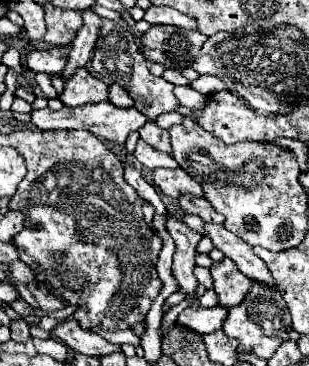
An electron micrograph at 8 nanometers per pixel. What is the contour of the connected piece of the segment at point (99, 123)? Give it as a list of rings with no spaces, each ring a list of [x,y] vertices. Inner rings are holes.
[[[110,102],[82,104],[82,106],[76,106],[76,108],[64,106],[58,112],[54,112],[50,108],[32,112],[32,126],[38,128],[38,130],[60,130],[60,128],[64,128],[64,130],[88,130],[94,136],[98,136],[102,140],[108,140],[108,142],[114,142],[114,144],[120,144],[120,146],[124,146],[128,134],[132,130],[142,128],[146,124],[146,120],[148,118],[142,112],[138,112],[136,108],[114,108]]]

